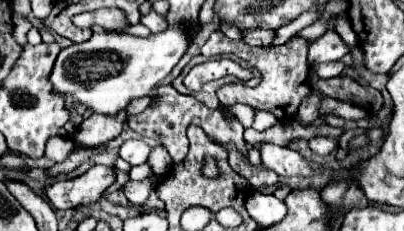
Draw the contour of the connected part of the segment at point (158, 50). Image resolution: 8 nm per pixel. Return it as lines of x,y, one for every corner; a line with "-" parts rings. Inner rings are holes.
184,26
166,28
166,32
146,38
114,30
92,34
90,40
60,50
50,74
50,84
56,94
70,96
92,112
116,116
126,110
132,100
150,96
158,82
164,80
184,56
188,44
190,32

